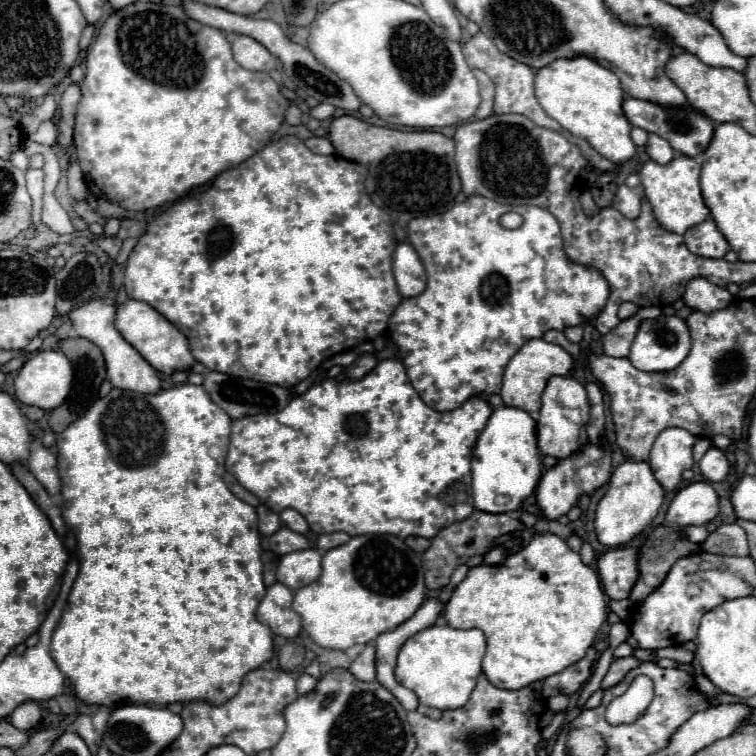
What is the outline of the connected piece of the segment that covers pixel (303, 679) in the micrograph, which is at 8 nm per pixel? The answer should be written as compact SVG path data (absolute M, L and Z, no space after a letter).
M302 674L298 680L296 680L296 690L298 694L308 694L310 690L314 690L316 686L316 678L312 678L310 674Z

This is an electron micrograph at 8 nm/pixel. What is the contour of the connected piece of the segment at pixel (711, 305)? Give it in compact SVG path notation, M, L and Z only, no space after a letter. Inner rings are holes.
M702 276L692 278L686 286L686 292L684 292L686 306L690 306L694 310L700 310L700 312L722 310L732 302L732 298L734 296L726 288L712 284Z

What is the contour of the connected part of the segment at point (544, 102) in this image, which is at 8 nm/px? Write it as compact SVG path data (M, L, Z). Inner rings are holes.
M584 56L572 60L560 58L558 62L535 72L534 90L536 100L550 118L576 138L584 138L610 162L624 164L636 154L636 146L630 138L632 124L622 112L624 92L612 70L606 70Z

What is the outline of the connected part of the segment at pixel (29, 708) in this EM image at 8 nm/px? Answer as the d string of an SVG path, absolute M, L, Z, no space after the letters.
M24 702L10 714L10 724L18 730L30 730L40 722L40 706L36 702Z

